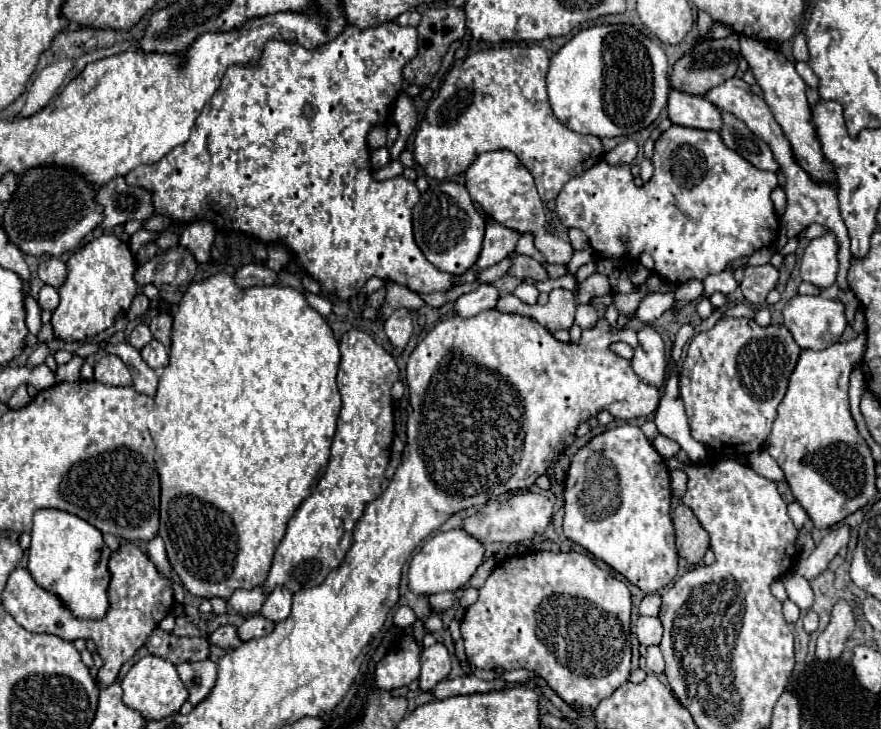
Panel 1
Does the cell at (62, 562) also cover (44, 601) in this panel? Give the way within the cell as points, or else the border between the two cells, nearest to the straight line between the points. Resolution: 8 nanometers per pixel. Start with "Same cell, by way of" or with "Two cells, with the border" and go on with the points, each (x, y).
Two cells, with the border (25, 565), (33, 579), (43, 589), (47, 589), (49, 593), (54, 593), (57, 597), (60, 597), (77, 617), (81, 619), (96, 619)

